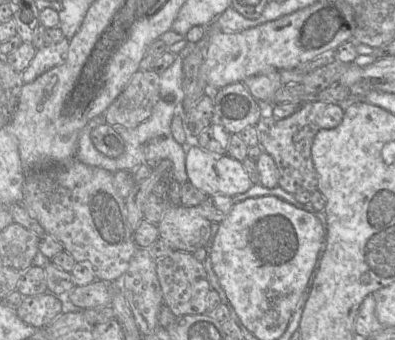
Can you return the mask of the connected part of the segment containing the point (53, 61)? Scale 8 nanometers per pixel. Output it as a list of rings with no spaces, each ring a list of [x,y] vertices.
[[[64,38],[57,44],[38,49],[30,65],[22,72],[24,84],[33,82],[43,73],[62,64],[68,53],[69,42]]]

